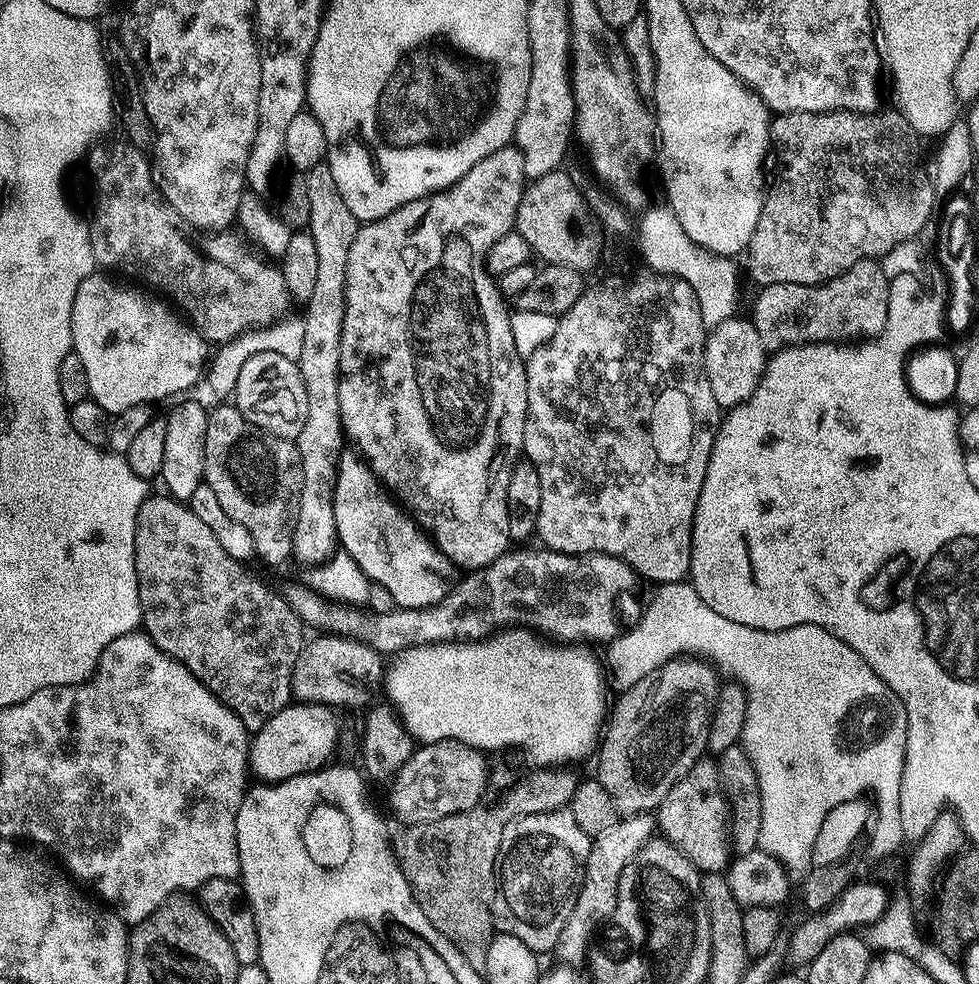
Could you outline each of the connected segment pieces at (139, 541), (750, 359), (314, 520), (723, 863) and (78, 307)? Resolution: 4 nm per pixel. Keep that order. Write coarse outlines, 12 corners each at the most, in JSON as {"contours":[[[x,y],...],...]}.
{"contours":[[[171,495],[135,520],[143,631],[254,734],[306,625]],[[751,319],[704,337],[704,373],[721,409],[754,391],[766,349]],[[310,169],[318,279],[303,309],[306,422],[292,556],[337,551],[332,495],[346,258],[358,222],[334,174]],[[701,758],[655,809],[658,832],[703,874],[730,864],[726,798]],[[108,276],[74,294],[72,351],[109,414],[184,392],[210,348]]]}

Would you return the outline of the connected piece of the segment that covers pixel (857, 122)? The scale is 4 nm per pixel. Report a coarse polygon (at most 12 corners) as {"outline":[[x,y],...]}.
{"outline":[[899,111],[785,112],[746,249],[821,284],[917,239]]}

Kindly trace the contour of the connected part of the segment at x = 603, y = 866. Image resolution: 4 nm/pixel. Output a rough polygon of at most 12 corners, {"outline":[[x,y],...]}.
{"outline":[[647,812],[594,837],[554,949],[585,963],[612,915],[626,862],[650,839]]}

